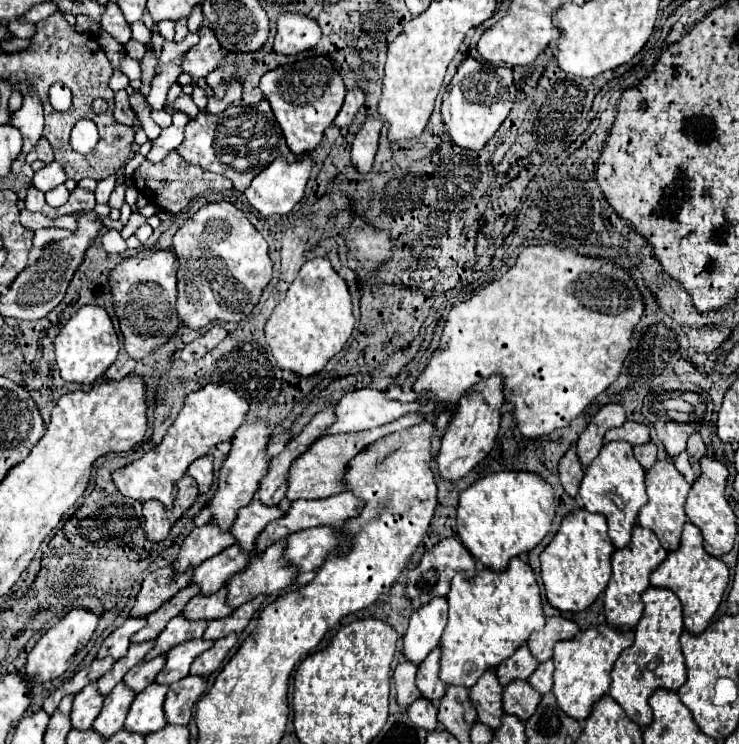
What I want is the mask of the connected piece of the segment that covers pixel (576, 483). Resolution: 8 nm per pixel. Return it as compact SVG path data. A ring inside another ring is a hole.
M574 446L560 460L558 472L560 472L560 482L562 482L564 490L574 498L578 494L578 488L580 488L580 482L582 482L582 476L584 476L584 468L578 462Z

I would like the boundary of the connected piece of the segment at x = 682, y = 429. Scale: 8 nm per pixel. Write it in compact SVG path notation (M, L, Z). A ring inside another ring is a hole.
M656 418L654 428L658 434L658 440L664 444L664 450L670 458L684 452L688 436L698 432L696 422L668 422L668 420L660 420L660 418Z

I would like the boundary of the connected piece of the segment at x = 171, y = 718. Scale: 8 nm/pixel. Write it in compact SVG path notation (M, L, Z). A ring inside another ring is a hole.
M188 674L180 682L174 682L170 686L168 696L166 696L166 702L164 702L166 720L170 724L188 726L190 716L194 712L194 704L198 702L198 698L202 696L204 690L206 690L206 684L204 684L204 678L202 676Z

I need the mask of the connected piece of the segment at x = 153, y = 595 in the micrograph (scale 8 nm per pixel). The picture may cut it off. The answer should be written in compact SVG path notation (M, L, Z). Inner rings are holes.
M168 566L168 568L158 568L150 576L146 576L146 580L142 582L142 588L136 596L136 604L130 612L130 616L144 618L144 616L152 614L154 610L158 610L178 590L182 590L190 584L188 578L192 578L192 570L194 568L178 572L174 566Z

